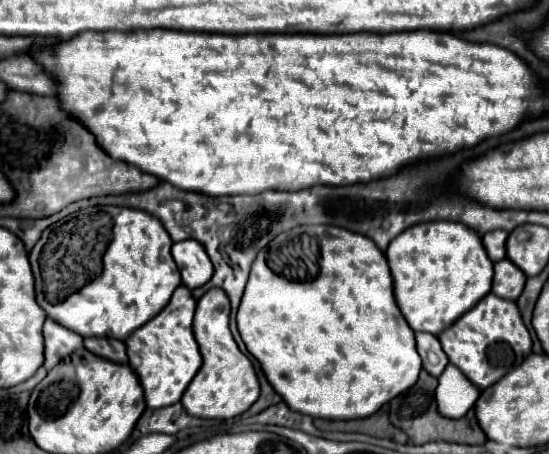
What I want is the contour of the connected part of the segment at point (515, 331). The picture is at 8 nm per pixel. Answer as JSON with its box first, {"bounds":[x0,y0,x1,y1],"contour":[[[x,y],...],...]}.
{"bounds":[438,294,532,388],"contour":[[[486,294],[472,310],[458,318],[450,328],[438,334],[438,340],[448,360],[458,366],[478,388],[488,388],[498,382],[510,368],[524,362],[532,352],[532,338],[522,322],[516,302]]]}

